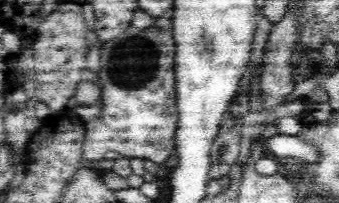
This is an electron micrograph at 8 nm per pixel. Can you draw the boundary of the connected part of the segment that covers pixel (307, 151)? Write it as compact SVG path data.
M289 135L271 137L267 141L267 147L269 147L269 155L275 159L301 159L311 165L321 159L315 147L307 145L305 141L301 141L301 137L293 137L293 135L291 137Z

